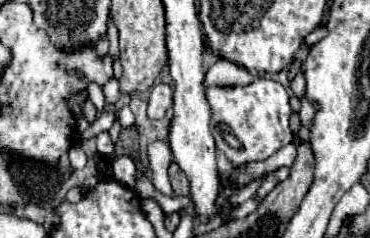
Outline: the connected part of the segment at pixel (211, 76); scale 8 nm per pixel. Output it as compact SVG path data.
M219 58L205 74L205 80L203 84L209 86L243 86L243 84L249 84L251 80L255 80L247 70L231 64L229 60L223 60Z

